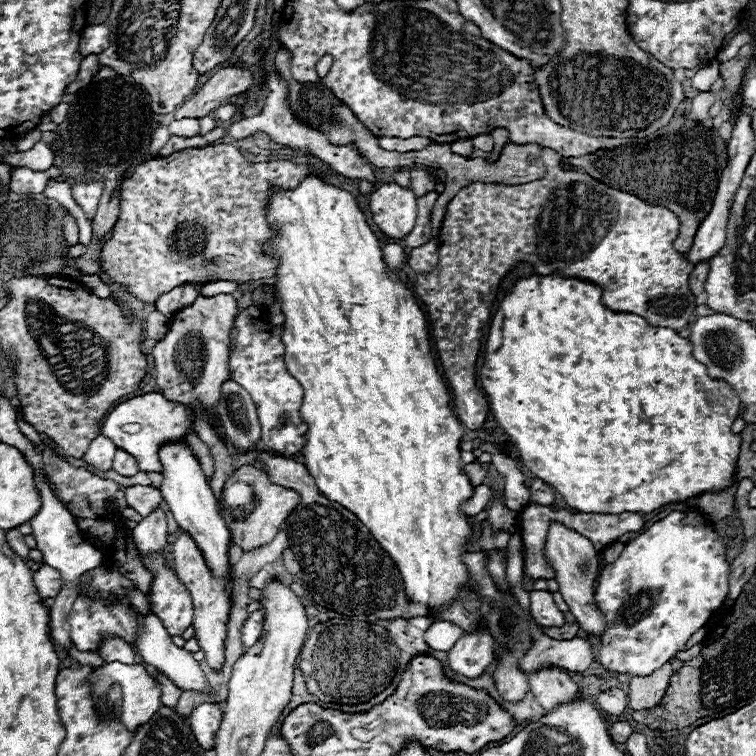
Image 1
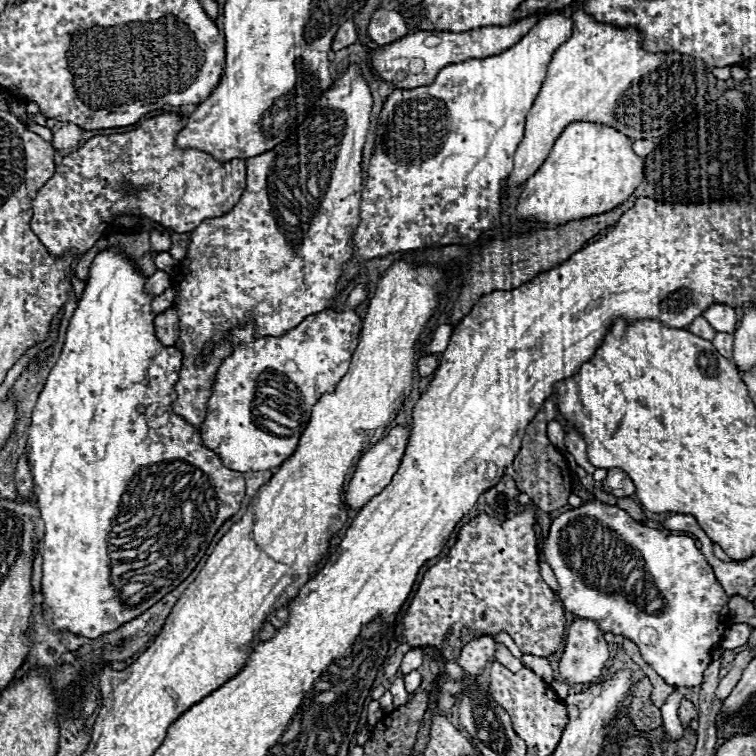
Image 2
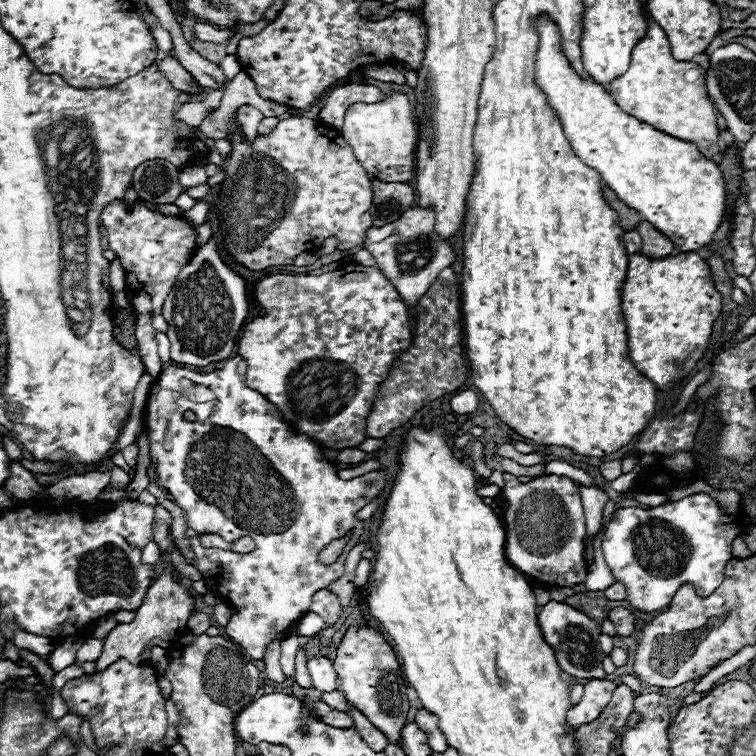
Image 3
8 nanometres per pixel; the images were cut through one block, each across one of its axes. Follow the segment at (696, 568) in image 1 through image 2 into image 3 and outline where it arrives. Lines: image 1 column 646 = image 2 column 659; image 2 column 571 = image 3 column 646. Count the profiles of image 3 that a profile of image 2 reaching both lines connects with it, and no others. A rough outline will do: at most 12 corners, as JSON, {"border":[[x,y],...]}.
{"border":[[706,494],[618,508],[604,562],[640,612],[710,596],[744,522]]}

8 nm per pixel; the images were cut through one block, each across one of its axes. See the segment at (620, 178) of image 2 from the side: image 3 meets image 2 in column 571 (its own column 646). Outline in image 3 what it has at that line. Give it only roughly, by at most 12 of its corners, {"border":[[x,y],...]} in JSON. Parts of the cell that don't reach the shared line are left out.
{"border":[[540,18],[536,82],[584,164],[680,252],[710,246],[720,168],[574,74]]}

